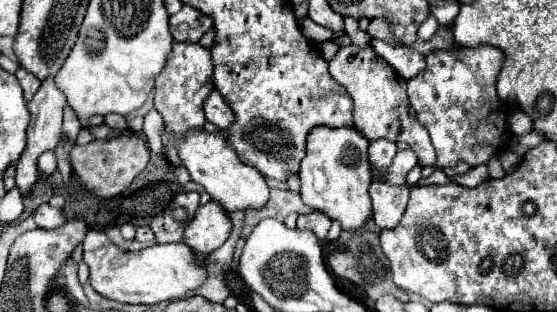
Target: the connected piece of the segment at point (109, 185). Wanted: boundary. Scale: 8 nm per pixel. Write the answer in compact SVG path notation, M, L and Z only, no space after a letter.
M123 134L111 140L93 140L85 146L75 146L71 150L71 166L75 174L81 178L83 186L87 186L87 190L95 192L101 198L113 198L125 192L129 184L135 180L135 176L145 170L149 156L151 150L143 136Z

